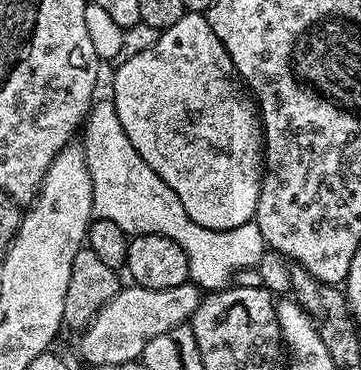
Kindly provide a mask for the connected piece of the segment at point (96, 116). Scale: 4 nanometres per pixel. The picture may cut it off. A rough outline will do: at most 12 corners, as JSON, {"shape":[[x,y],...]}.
{"shape":[[110,100],[82,127],[92,212],[166,236],[201,291],[266,252],[256,221],[202,228],[138,156]]}

